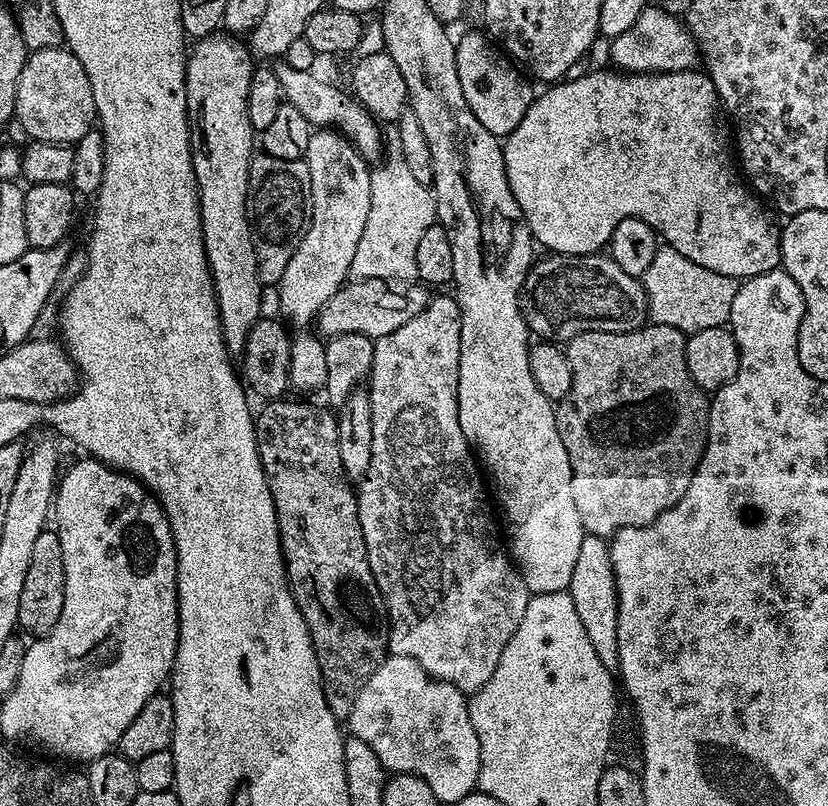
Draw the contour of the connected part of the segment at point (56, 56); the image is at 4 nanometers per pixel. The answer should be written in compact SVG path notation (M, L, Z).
M67 47L37 48L29 51L28 59L22 66L22 74L18 78L16 91L15 119L32 135L33 141L45 140L51 144L75 145L87 133L93 131L97 119L94 106L94 94L90 90L90 78L86 78L86 70L82 70L82 62Z

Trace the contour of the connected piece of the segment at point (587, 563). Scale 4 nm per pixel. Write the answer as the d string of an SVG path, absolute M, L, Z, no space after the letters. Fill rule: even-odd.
M592 533L584 536L568 591L598 660L608 672L615 673L618 670L616 580L613 578L612 563L609 562L608 544L603 537Z

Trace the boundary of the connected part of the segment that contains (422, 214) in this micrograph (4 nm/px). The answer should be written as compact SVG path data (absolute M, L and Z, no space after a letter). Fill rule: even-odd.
M392 138L392 141L384 148L384 161L380 165L371 169L372 177L370 178L370 212L366 214L366 230L362 230L362 238L358 238L358 250L354 250L354 262L350 269L351 275L356 280L387 280L389 282L400 282L396 280L408 280L404 282L412 282L417 279L416 271L418 270L418 242L422 238L422 234L426 234L426 230L430 225L437 223L438 217L436 215L436 198L433 189L429 185L414 179L412 172L406 166L406 162L402 156L399 139Z

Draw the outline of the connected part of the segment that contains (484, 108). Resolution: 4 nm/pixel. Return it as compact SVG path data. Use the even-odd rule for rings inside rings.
M468 32L457 39L455 64L458 66L462 94L465 95L471 112L486 130L497 138L504 138L525 116L534 99L534 91L532 92L531 84L518 72L520 70L509 61L502 61L501 53L491 45L487 35L482 34Z

